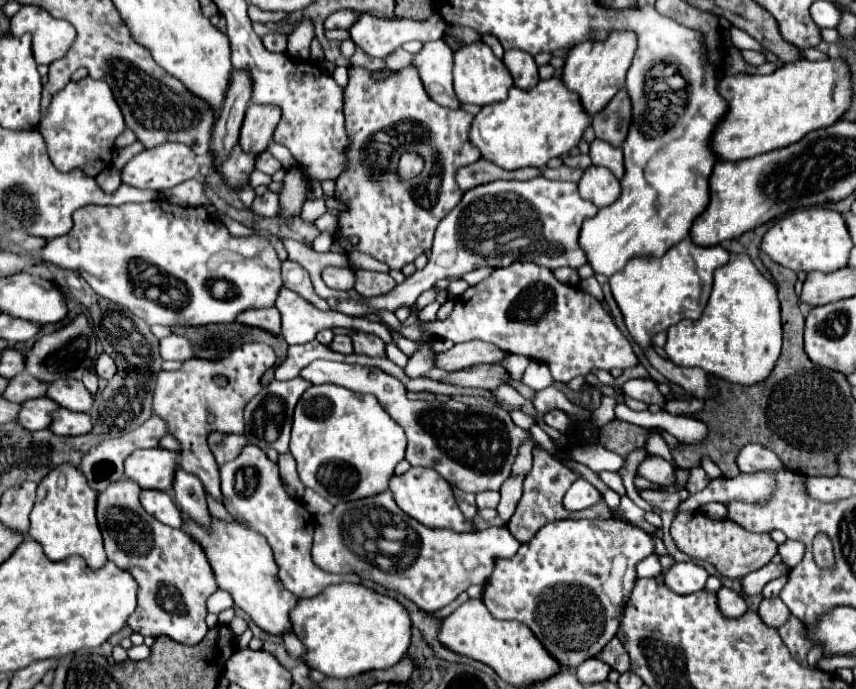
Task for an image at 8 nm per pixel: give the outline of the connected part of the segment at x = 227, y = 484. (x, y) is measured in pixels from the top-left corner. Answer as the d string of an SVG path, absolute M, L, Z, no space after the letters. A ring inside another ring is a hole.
M249 444L233 462L219 466L221 474L221 492L223 492L223 506L237 522L257 530L263 534L273 550L273 558L279 566L279 580L281 584L293 592L297 598L311 598L321 594L329 584L339 582L357 582L357 576L339 576L321 572L311 560L311 542L313 542L313 516L305 510L299 500L293 500L283 490L279 468L275 462L267 458L267 454Z

